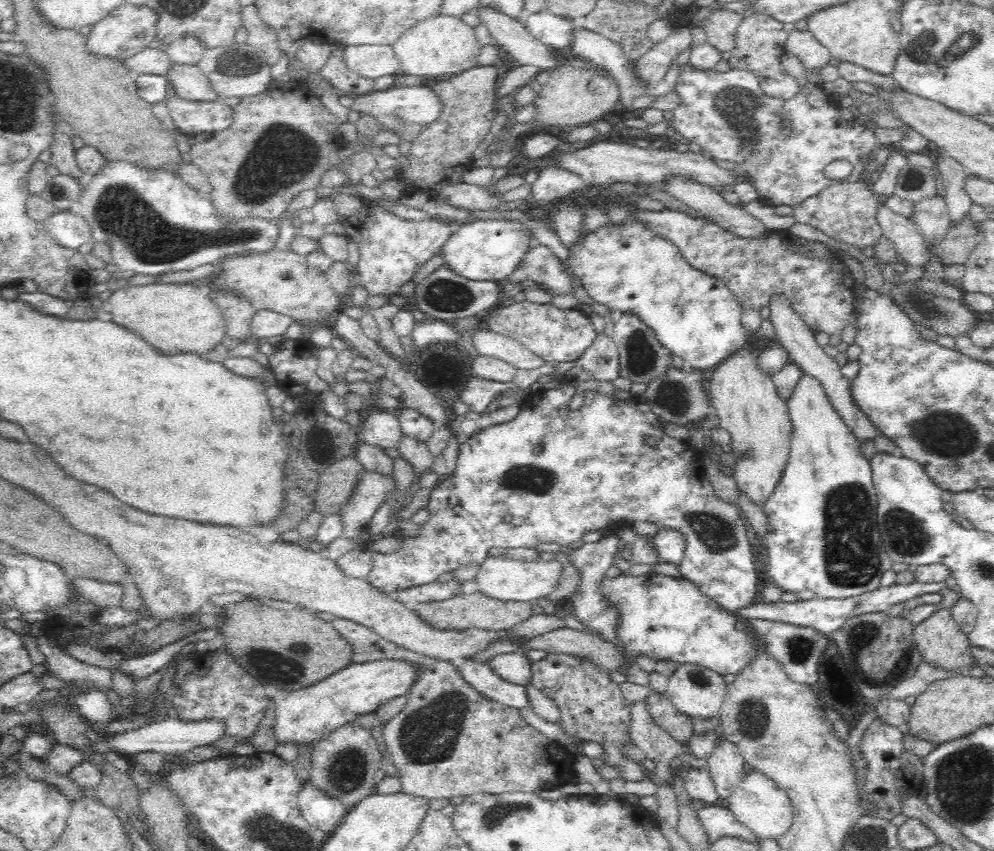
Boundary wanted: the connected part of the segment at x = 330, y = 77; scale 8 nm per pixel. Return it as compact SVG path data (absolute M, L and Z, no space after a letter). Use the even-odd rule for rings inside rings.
M340 54L328 57L327 63L322 67L321 76L326 78L333 86L347 93L349 96L362 96L372 93L372 81L358 76L352 72Z

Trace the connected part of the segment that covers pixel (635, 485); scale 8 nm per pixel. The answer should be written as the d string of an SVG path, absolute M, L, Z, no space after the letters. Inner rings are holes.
M568 385L564 389L548 389L534 408L524 406L514 420L482 429L478 434L471 436L464 444L461 444L456 466L454 466L450 474L439 475L435 486L429 494L426 506L429 512L428 521L420 524L420 532L416 535L406 536L401 534L400 547L393 552L370 552L372 570L366 574L364 580L383 593L394 596L398 591L436 582L445 572L453 572L460 566L464 566L464 564L477 563L481 565L489 557L488 552L492 548L534 548L538 544L560 544L560 546L566 547L582 540L588 532L596 532L600 528L604 528L604 526L613 526L615 528L619 525L636 522L636 520L644 520L644 522L652 522L658 527L679 530L684 534L686 537L685 553L683 559L679 562L681 577L693 582L706 596L712 598L722 608L736 614L740 609L745 609L759 600L759 590L756 584L758 577L756 568L754 568L754 560L752 559L756 549L752 540L751 530L739 512L738 506L724 502L716 496L701 463L702 458L698 457L694 450L690 450L686 442L677 441L664 433L660 418L650 408L644 407L641 399L631 397L621 400L600 395L595 391L586 391L581 395L577 395L572 385ZM647 436L656 439L654 446L646 443ZM536 444L544 446L544 450L538 456L532 452Z

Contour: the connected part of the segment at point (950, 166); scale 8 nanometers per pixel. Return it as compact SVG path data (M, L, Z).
M947 154L938 158L938 168L942 171L942 184L947 213L952 224L962 222L968 216L973 205L968 194L964 191L967 178L965 170Z

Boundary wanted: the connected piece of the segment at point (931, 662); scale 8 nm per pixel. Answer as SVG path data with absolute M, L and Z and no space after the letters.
M941 607L930 618L913 627L913 644L920 654L921 661L931 668L938 668L955 675L969 675L976 664L969 654L969 637L963 634L950 616L950 609Z

